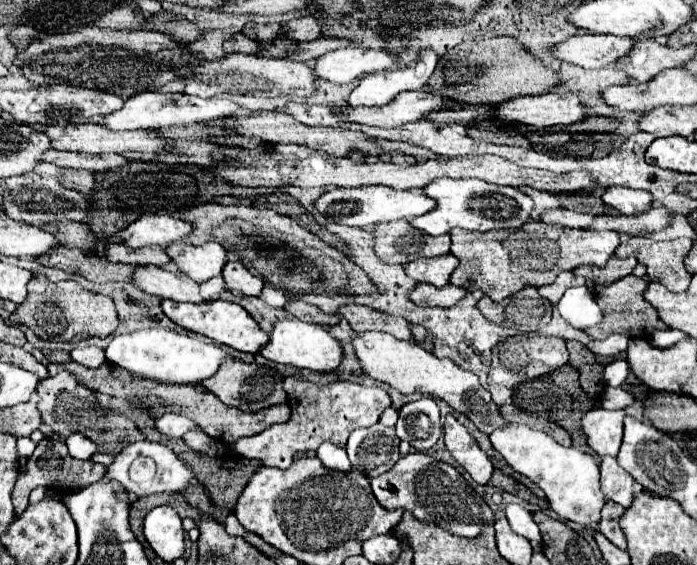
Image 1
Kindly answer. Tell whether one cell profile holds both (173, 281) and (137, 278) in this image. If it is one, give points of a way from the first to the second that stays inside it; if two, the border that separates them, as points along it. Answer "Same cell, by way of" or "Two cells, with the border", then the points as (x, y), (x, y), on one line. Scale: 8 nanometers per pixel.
Same cell, by way of (155, 281)

